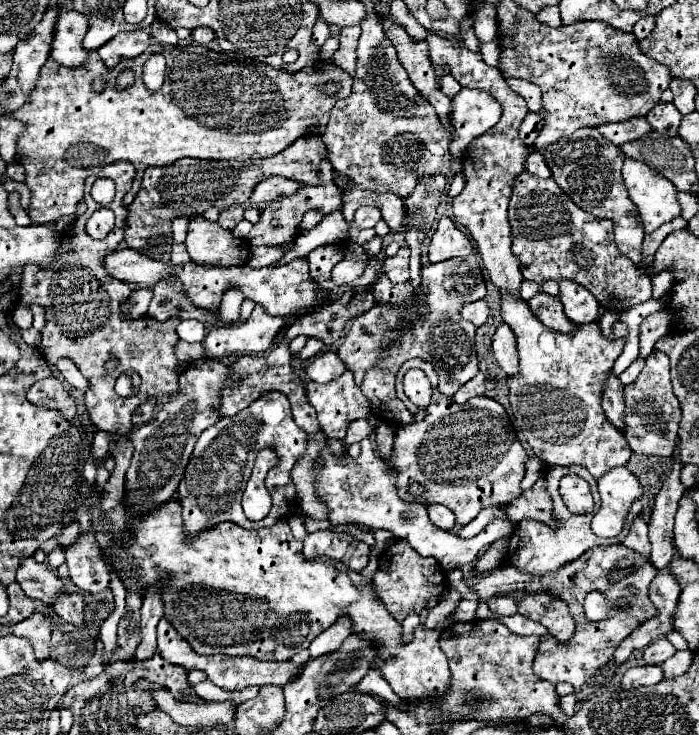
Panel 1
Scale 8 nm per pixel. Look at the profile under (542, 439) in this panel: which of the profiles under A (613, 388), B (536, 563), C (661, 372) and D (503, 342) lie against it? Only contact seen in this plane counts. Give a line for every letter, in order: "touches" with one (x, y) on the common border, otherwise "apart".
A: touches (603, 408)
B: touches (558, 465)
C: touches (628, 443)
D: touches (515, 347)

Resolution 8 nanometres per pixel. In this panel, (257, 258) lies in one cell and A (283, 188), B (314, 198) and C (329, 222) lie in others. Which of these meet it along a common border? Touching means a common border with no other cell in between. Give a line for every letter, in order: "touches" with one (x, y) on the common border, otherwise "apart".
A: apart
B: touches (271, 246)
C: touches (282, 255)

